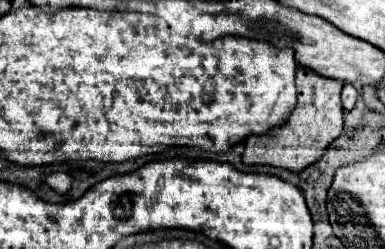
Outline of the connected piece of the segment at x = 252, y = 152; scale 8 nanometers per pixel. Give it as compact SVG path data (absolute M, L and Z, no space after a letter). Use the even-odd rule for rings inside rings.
M305 67L297 69L297 105L289 121L281 127L271 129L267 135L249 137L245 141L243 163L245 165L271 165L287 171L303 171L325 153L325 149L343 131L343 107L341 107L341 81L321 77Z

